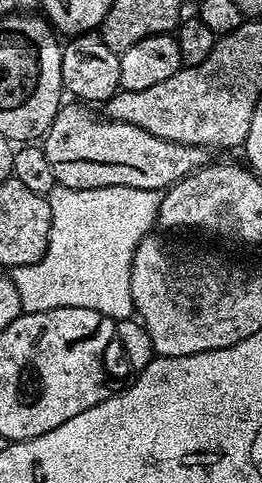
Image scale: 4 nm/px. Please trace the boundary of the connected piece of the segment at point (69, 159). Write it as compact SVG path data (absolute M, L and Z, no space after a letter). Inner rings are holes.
M86 103L63 104L41 142L44 155L48 155L54 180L59 185L69 189L123 185L165 191L187 173L195 173L197 169L211 164L211 150L203 145L172 143L150 135L132 123L112 121L105 115L97 117L90 109L93 108Z

